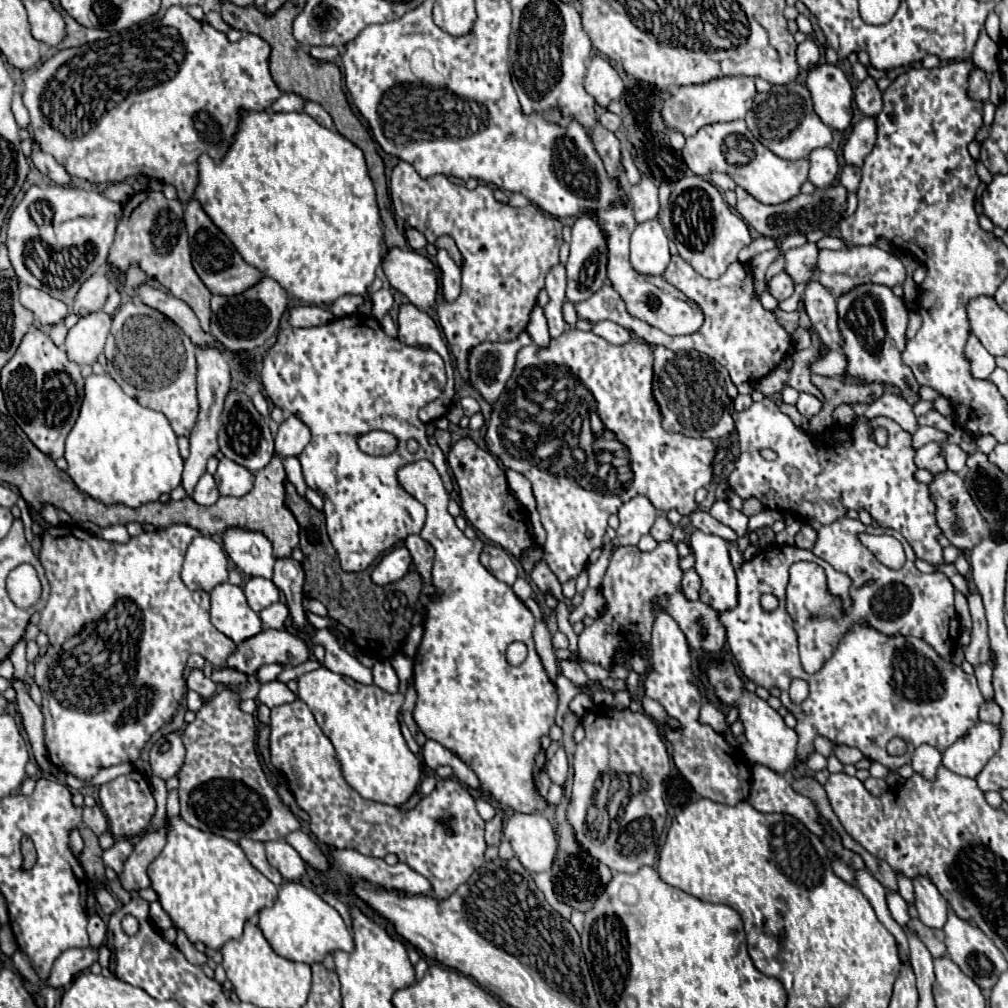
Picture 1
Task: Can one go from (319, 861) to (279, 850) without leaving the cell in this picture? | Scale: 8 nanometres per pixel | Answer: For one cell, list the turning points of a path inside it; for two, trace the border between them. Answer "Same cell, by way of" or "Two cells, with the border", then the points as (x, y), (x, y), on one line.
Two cells, with the border (284, 840), (289, 845), (291, 845), (291, 847), (293, 847), (293, 849), (295, 849), (297, 853), (299, 853), (301, 859), (305, 861), (306, 866)

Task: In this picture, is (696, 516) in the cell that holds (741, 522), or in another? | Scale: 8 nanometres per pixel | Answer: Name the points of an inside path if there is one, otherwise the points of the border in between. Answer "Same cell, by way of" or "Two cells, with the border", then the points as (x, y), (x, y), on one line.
Two cells, with the border (708, 512), (717, 521), (733, 529), (737, 533), (738, 538)

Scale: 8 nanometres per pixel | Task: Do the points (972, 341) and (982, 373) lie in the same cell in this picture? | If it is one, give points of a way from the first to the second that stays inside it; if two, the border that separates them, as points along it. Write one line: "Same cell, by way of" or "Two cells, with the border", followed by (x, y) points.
Same cell, by way of (978, 357)

